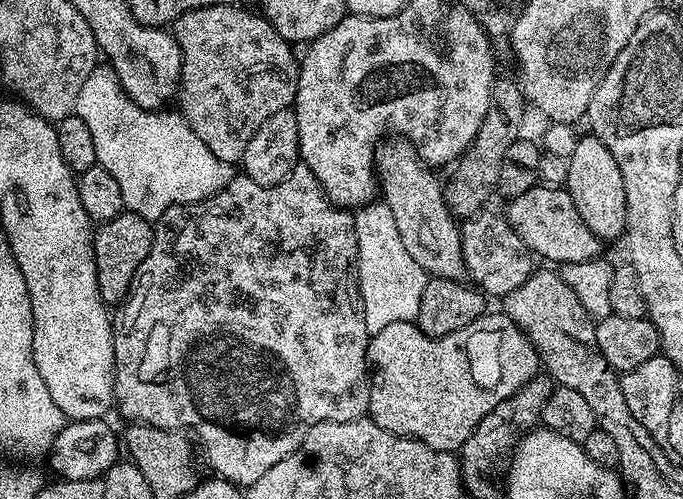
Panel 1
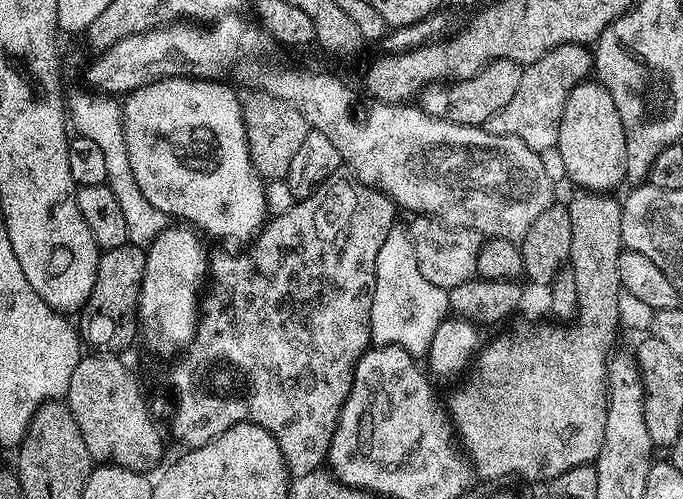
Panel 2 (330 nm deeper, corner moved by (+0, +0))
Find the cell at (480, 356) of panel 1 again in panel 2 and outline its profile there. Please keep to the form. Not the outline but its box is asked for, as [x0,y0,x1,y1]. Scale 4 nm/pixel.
[450,192,624,482]

